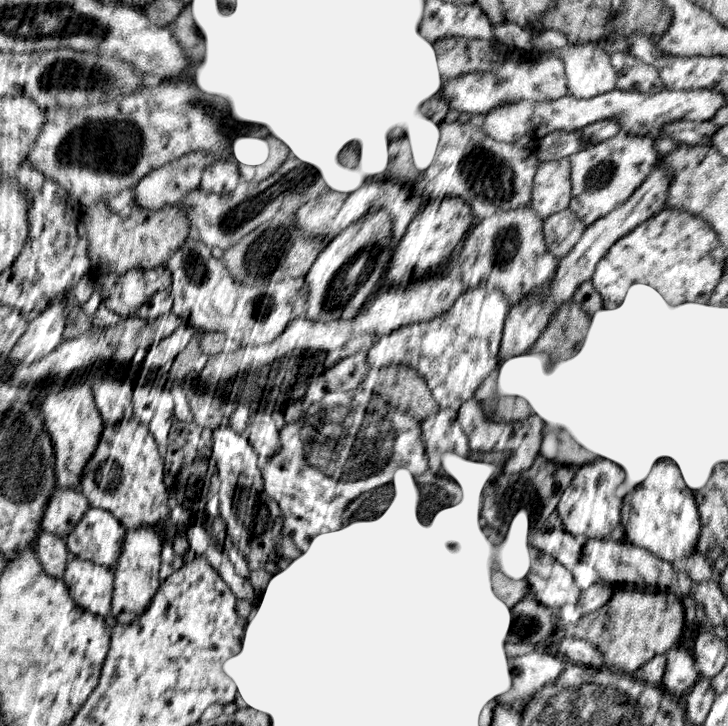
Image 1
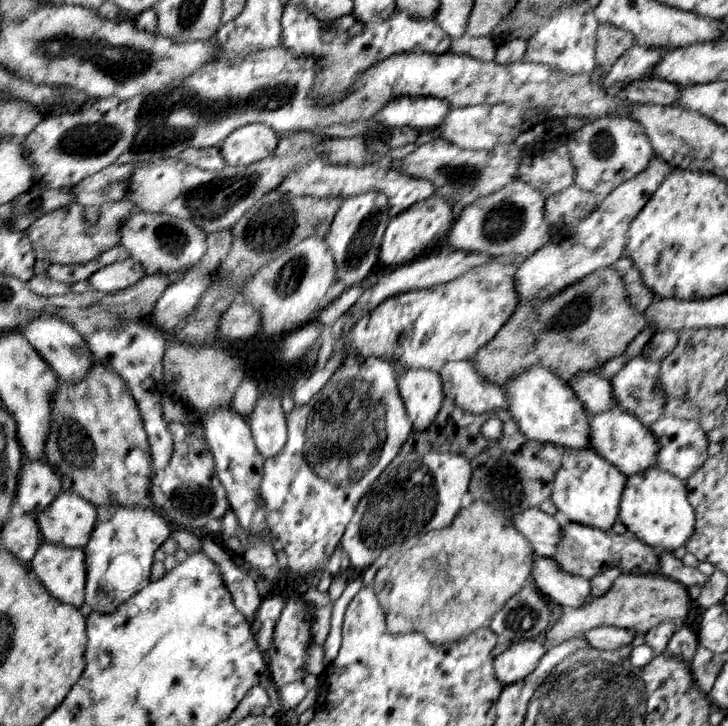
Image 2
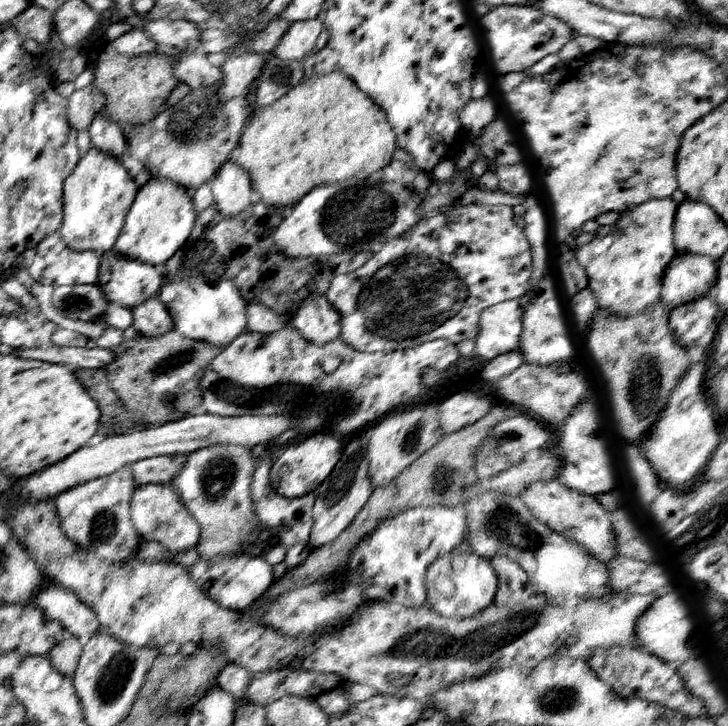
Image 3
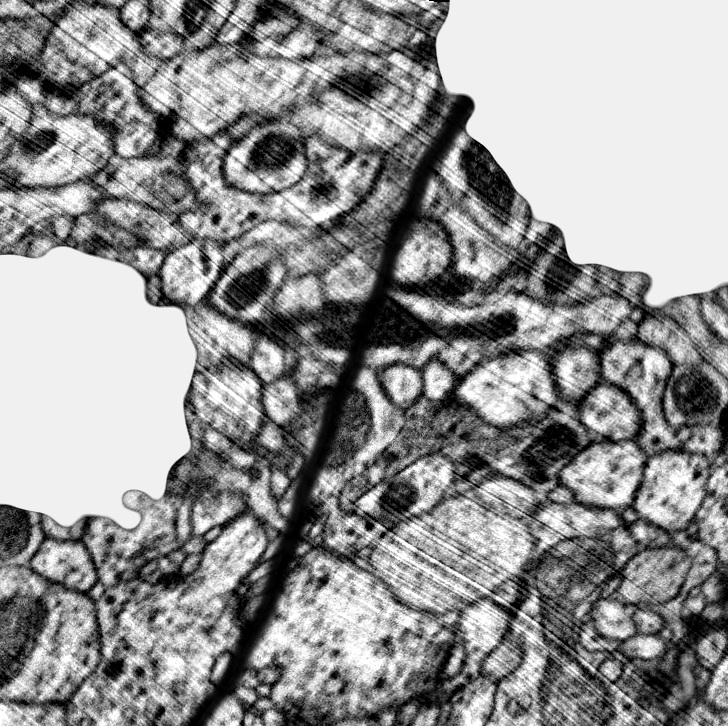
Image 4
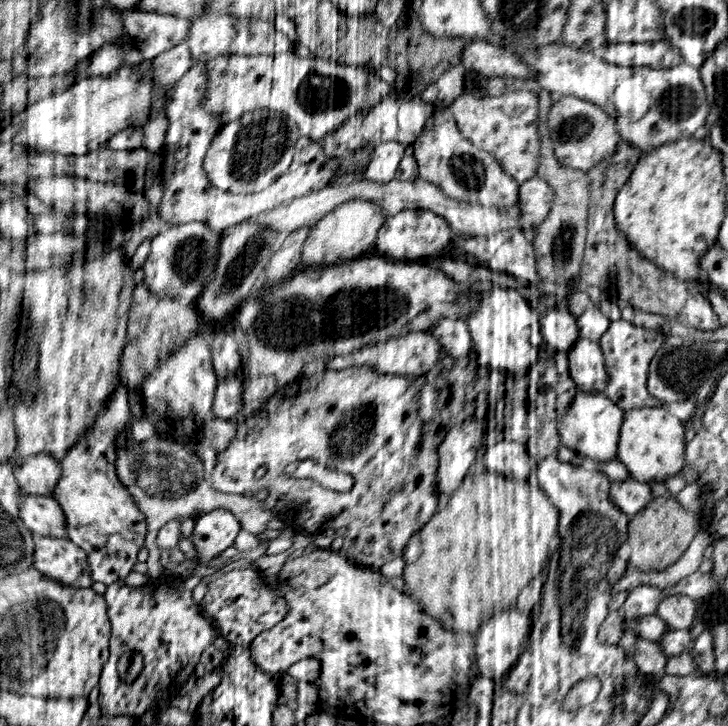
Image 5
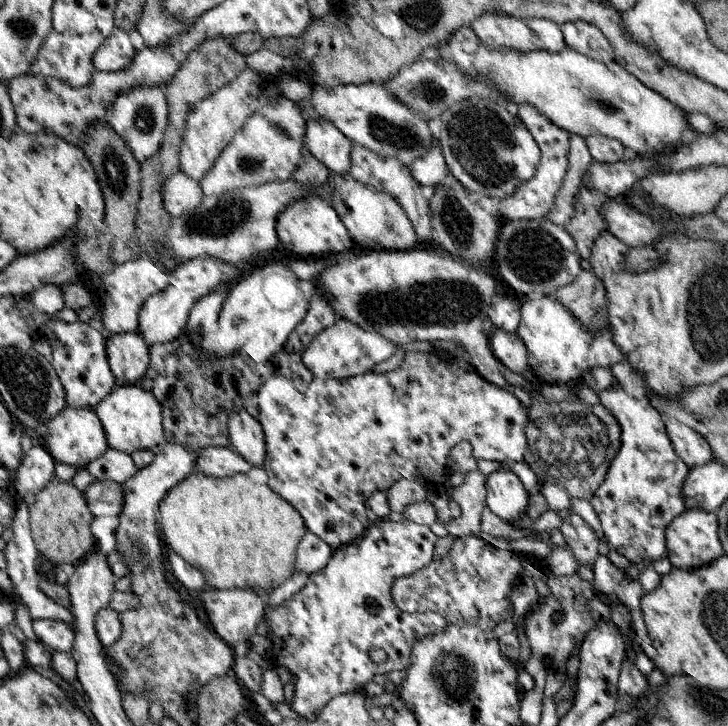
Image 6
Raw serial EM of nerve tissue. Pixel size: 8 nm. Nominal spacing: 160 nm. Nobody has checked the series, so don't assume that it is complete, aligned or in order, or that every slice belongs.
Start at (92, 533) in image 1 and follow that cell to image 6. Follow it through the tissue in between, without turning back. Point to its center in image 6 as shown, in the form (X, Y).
(704, 488)

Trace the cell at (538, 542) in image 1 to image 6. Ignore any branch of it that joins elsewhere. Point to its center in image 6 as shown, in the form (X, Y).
(215, 462)

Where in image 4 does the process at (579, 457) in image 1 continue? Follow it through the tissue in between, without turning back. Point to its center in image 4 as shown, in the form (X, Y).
(512, 387)

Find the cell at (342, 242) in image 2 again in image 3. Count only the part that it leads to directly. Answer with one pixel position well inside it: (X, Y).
(342, 493)

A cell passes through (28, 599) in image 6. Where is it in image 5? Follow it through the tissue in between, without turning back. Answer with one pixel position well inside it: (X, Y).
(678, 612)

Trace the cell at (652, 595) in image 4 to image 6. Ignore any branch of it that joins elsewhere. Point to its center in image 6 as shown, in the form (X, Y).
(59, 522)

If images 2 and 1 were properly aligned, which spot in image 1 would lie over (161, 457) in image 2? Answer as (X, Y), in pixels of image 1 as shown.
(166, 456)

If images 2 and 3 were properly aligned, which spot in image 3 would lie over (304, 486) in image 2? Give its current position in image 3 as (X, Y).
(471, 265)

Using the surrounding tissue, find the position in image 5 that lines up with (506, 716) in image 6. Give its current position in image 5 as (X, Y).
(207, 716)

